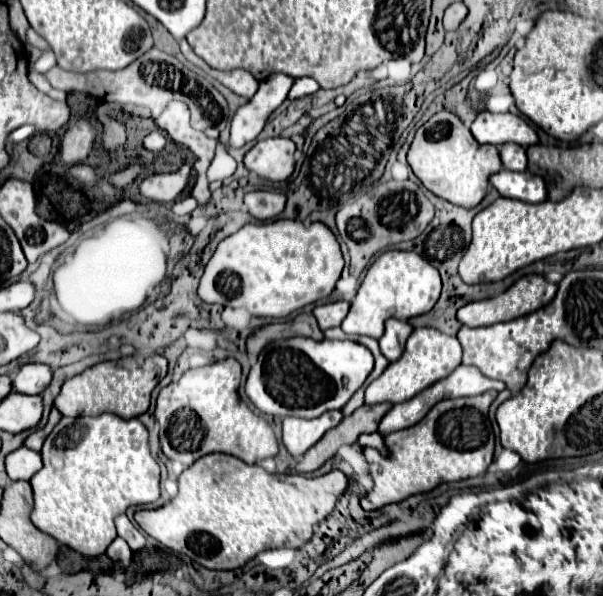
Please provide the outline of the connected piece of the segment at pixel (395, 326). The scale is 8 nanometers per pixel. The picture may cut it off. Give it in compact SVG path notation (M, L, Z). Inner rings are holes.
M387 319L385 321L385 333L379 339L381 345L381 353L389 359L389 361L397 361L399 355L403 353L405 341L407 337L413 333L413 327L407 321L399 321L399 319Z

